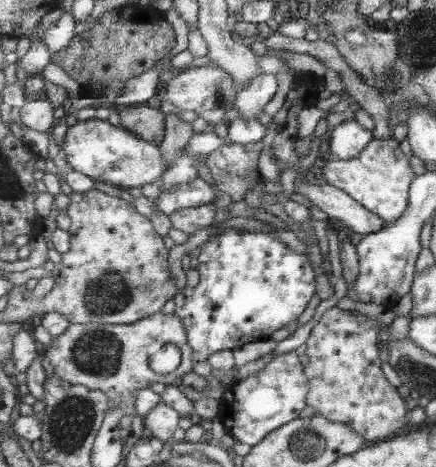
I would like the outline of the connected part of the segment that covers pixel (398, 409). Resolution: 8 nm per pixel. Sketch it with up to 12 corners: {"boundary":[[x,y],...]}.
{"boundary":[[346,299],[312,329],[314,416],[367,441],[404,434],[378,318]]}

